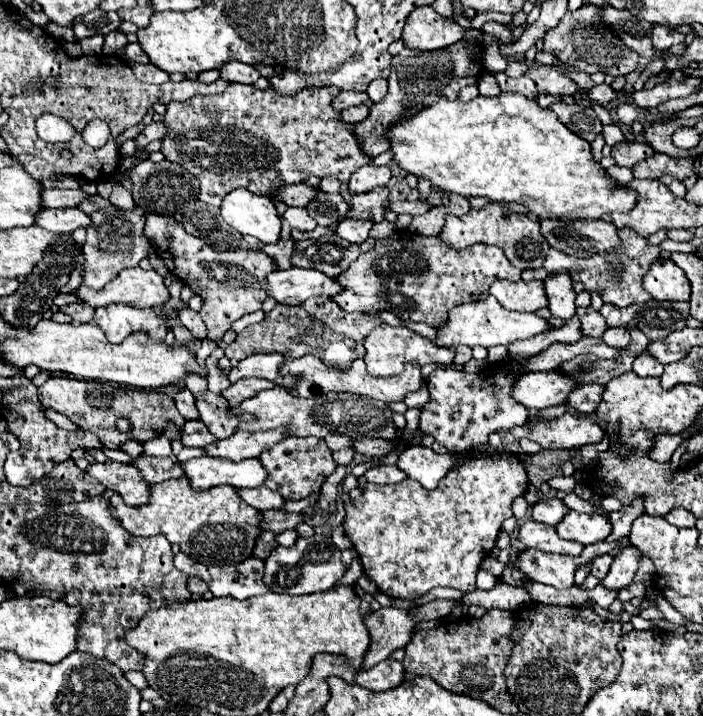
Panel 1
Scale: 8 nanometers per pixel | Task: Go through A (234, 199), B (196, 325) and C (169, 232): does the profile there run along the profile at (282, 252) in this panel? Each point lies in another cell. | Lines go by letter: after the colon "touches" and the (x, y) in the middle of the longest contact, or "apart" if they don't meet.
A: touches (271, 243)
B: apart
C: touches (270, 258)

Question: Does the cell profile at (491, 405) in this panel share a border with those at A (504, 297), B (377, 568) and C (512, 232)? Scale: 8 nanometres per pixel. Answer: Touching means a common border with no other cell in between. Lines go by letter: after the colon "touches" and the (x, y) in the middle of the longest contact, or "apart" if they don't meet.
A: apart
B: touches (478, 446)
C: apart

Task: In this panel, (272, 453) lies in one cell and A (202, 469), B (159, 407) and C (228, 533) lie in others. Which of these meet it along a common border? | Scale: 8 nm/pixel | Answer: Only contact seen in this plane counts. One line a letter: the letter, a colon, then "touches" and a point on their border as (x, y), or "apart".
A: touches (265, 469)
B: apart
C: apart

